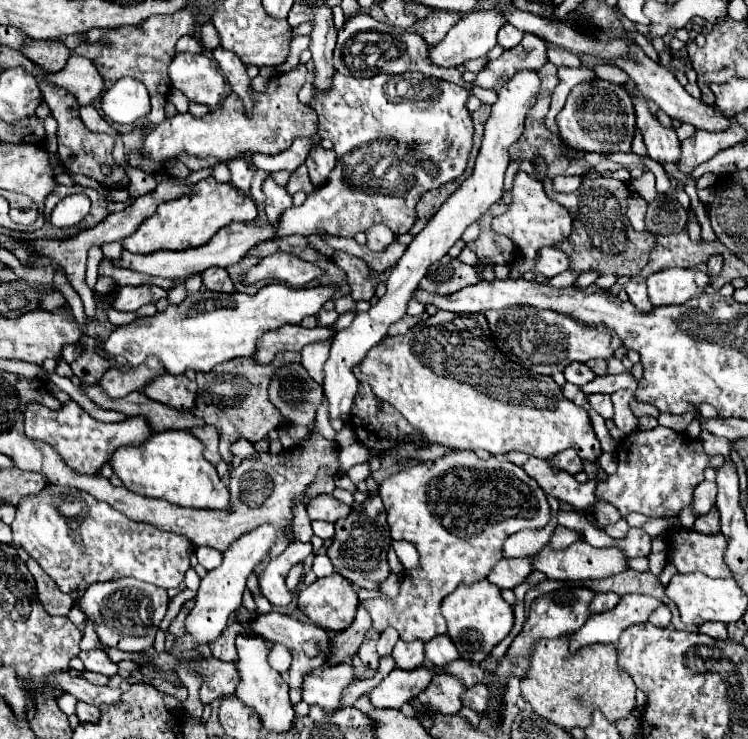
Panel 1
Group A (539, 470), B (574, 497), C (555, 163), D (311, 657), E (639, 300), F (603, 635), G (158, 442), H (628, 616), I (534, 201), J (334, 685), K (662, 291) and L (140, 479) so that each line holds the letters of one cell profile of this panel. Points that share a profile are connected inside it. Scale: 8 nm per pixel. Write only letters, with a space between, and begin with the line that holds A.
A B
C
D
E
F H
G L
I
J
K

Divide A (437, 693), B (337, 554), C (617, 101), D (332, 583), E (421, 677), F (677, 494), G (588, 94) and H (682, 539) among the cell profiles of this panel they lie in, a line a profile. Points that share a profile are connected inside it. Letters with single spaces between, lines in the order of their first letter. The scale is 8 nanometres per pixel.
A
B
C G
D
E
F
H

